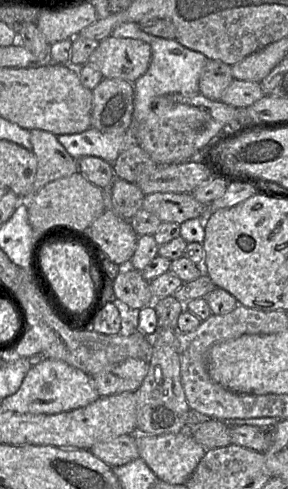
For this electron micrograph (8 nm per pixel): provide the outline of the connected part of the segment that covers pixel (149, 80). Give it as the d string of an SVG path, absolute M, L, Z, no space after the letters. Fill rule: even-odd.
M122 23L111 33L114 37L139 39L150 45L152 58L147 71L134 82L134 111L136 123L140 123L149 114L149 107L154 100L162 95L178 93L196 95L199 93L201 72L208 62L202 53L193 51L175 39L164 39L145 33L137 23Z

